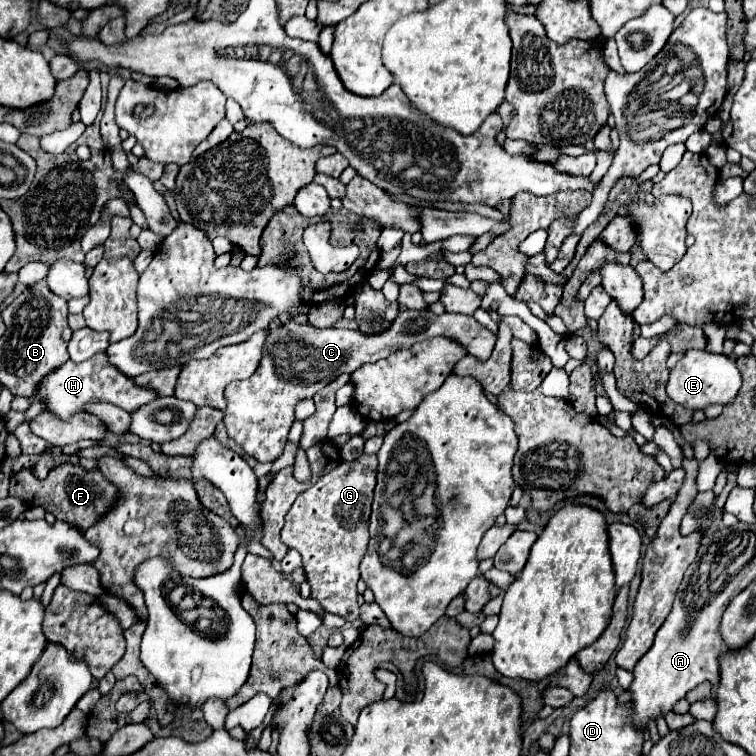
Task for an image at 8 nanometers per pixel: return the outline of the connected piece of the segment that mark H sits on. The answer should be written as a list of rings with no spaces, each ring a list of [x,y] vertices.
[[[104,353],[94,355],[88,361],[82,363],[74,363],[68,361],[66,365],[62,365],[60,369],[56,369],[54,373],[50,373],[42,383],[40,389],[36,391],[36,395],[42,395],[46,399],[48,411],[56,413],[62,419],[72,417],[74,413],[84,411],[84,405],[90,399],[100,399],[100,401],[108,401],[114,403],[126,411],[134,411],[138,407],[142,407],[144,403],[150,403],[156,399],[156,393],[144,387],[136,387],[132,379],[128,379],[126,375],[122,375],[118,369],[114,369]]]

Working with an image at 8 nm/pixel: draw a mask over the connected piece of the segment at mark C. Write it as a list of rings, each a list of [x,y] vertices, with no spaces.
[[[412,309],[402,311],[398,315],[398,319],[392,323],[392,327],[388,329],[388,333],[384,331],[380,335],[364,335],[358,329],[356,331],[334,329],[334,327],[318,329],[318,327],[312,327],[310,323],[300,325],[296,321],[286,321],[278,329],[268,329],[268,341],[264,343],[264,357],[262,357],[262,361],[270,359],[272,365],[262,365],[262,361],[260,361],[256,373],[252,373],[250,379],[236,381],[236,383],[230,383],[226,387],[226,391],[224,391],[224,397],[226,397],[226,403],[228,403],[228,407],[224,411],[226,431],[258,463],[272,463],[282,453],[282,449],[286,445],[288,431],[290,431],[290,425],[294,421],[294,407],[296,407],[298,401],[314,397],[316,391],[320,391],[324,385],[328,385],[340,373],[348,373],[350,375],[350,373],[354,373],[364,363],[376,363],[378,359],[384,359],[384,357],[388,357],[394,351],[406,349],[406,347],[410,347],[414,343],[438,337],[438,335],[450,337],[452,341],[458,341],[468,351],[468,355],[472,355],[472,357],[476,357],[480,361],[486,361],[492,355],[492,349],[494,349],[494,343],[496,343],[496,337],[488,329],[484,329],[470,315],[456,315],[456,313],[434,315],[432,311],[412,311]]]

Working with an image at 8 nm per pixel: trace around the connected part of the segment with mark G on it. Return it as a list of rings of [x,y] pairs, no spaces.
[[[362,455],[352,463],[342,461],[336,469],[322,475],[318,483],[298,495],[282,529],[282,543],[302,555],[306,579],[312,587],[312,599],[327,612],[349,622],[360,614],[360,605],[356,603],[356,583],[360,579],[358,565],[370,539],[368,519],[377,466],[376,455]]]

